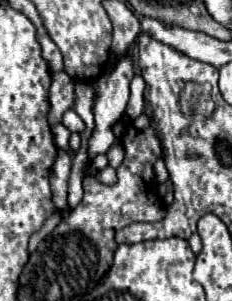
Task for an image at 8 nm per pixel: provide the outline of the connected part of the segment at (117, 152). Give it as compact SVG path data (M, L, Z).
M115 142L115 144L109 148L107 160L109 160L109 166L111 166L111 168L117 168L117 166L123 162L123 146L121 146L121 142Z

